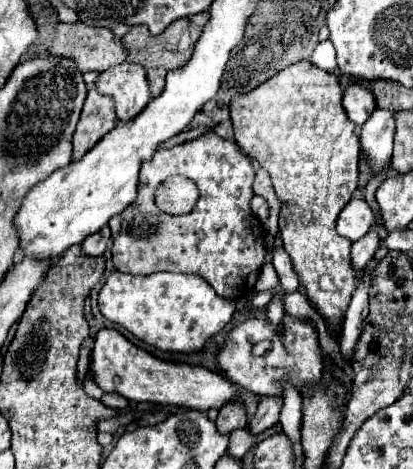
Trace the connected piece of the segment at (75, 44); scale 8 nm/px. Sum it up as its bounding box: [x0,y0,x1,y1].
[50,22,128,72]

